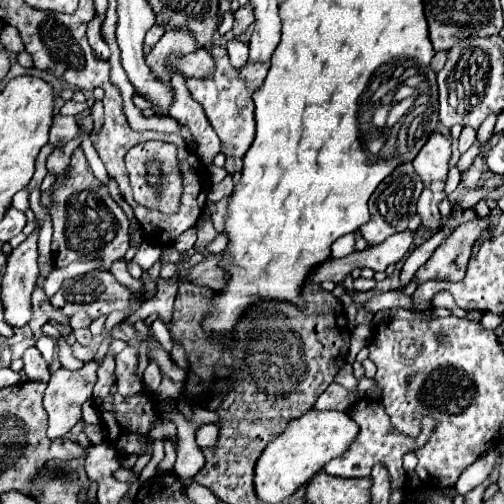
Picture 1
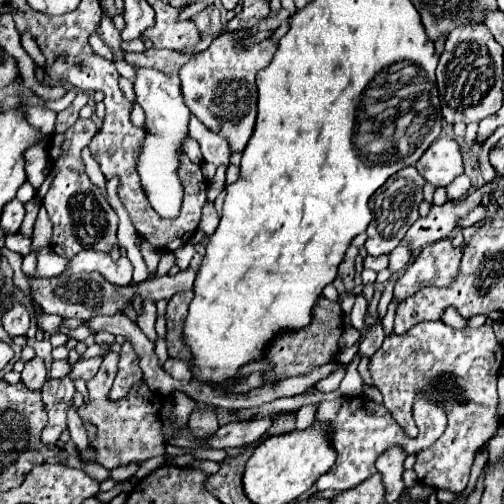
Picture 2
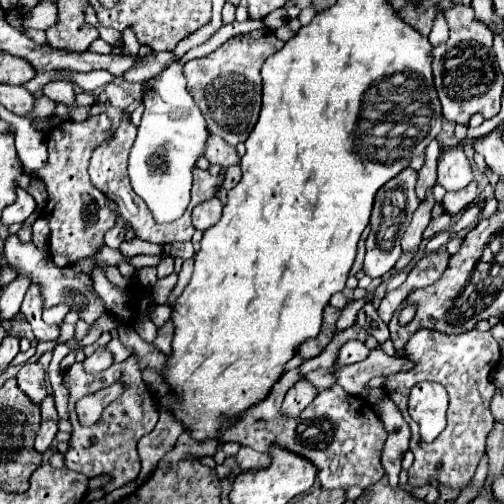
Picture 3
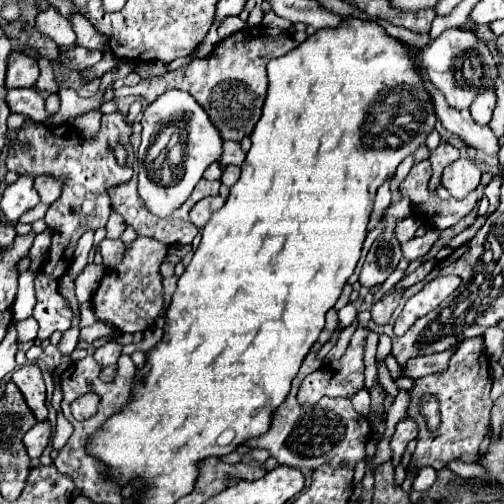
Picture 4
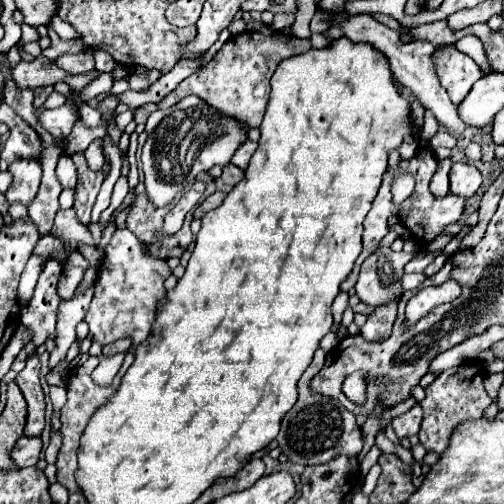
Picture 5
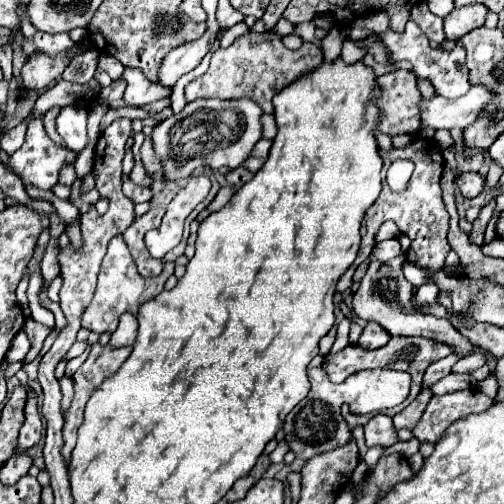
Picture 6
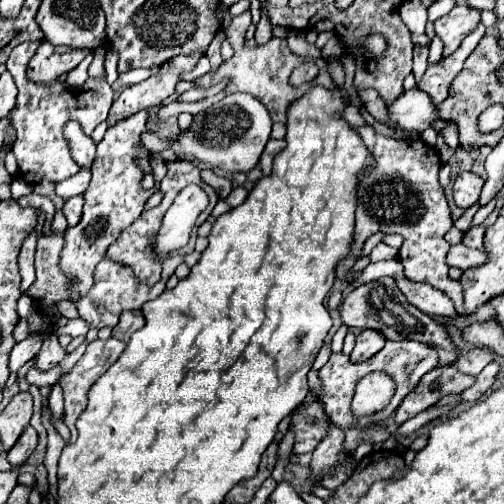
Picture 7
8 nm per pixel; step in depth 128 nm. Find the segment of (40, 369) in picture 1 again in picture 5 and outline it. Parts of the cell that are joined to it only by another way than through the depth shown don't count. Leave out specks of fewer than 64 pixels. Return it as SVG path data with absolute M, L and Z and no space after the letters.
M38 356L26 360L26 368L18 372L16 384L28 402L26 436L40 436L44 430L44 394L40 386L40 362Z

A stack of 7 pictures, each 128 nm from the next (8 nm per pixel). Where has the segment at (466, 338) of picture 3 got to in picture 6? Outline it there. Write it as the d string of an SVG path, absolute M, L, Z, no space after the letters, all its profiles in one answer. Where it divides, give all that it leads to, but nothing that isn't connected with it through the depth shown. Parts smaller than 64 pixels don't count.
M476 388L434 396L426 406L420 424L412 432L420 442L436 444L444 434L444 430L454 420L464 418L466 414L472 414L472 412L484 412L490 406L492 406L492 400Z

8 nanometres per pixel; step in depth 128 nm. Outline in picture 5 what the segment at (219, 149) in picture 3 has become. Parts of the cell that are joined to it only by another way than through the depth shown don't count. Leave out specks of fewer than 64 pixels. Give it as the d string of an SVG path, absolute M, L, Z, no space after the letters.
M242 142L240 144L240 148L234 152L234 156L232 156L232 164L236 164L238 168L246 168L248 166L248 160L250 160L250 156L252 156L252 152L256 150L256 142Z

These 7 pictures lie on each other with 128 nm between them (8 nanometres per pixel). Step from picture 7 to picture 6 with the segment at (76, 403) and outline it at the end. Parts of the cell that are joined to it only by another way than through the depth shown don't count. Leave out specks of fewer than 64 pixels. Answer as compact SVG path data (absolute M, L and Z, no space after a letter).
M94 344L88 360L74 372L72 380L74 380L76 394L74 394L70 408L66 410L64 446L62 446L62 456L64 456L66 464L70 464L70 456L76 446L76 436L78 436L78 428L84 420L86 402L90 400L92 392L102 384L102 380L110 378L112 374L116 374L120 370L120 366L130 356L130 352L132 352L132 348L128 348L128 346L114 350L110 346Z

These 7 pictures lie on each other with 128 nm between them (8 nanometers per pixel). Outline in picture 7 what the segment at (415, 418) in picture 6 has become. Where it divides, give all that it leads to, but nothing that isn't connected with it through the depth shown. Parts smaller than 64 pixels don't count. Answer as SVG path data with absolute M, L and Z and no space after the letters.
M452 366L434 368L432 372L424 374L420 384L404 398L404 402L400 404L400 408L396 410L396 416L394 416L396 424L402 424L402 422L414 418L416 414L420 414L422 410L434 406L436 400L440 400L440 396L464 392L474 382L476 382L474 376L462 374Z

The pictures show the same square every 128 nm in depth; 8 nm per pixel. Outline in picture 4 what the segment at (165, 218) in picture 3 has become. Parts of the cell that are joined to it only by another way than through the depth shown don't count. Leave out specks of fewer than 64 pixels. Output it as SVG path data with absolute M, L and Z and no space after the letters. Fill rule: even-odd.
M170 88L162 96L158 96L142 114L142 142L138 148L138 160L144 160L144 166L138 166L138 194L144 200L146 208L156 214L158 218L166 218L172 212L176 212L192 194L194 186L202 178L204 170L220 158L222 138L218 130L208 120L208 114L202 110L202 106L184 90ZM176 126L178 128L178 144L174 146L178 150L176 160L168 160L166 150L162 150L156 158L148 160L148 148L152 146L152 140L160 134L162 128ZM184 130L186 130L186 150L184 150Z

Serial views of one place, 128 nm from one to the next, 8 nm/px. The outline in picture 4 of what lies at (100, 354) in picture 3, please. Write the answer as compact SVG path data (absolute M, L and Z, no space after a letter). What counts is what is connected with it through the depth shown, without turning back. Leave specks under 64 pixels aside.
M106 342L104 346L100 346L96 352L94 352L94 360L106 368L106 366L114 366L118 356L120 356L120 350L122 350L122 344L120 342Z

